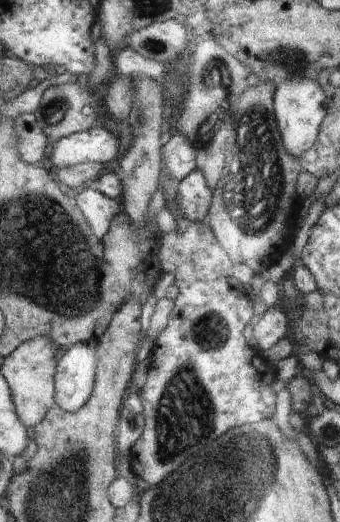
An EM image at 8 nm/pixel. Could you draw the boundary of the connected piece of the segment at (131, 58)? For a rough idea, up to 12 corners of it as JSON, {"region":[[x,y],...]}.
{"region":[[123,46],[114,54],[115,74],[162,78],[164,63],[154,63]]}

